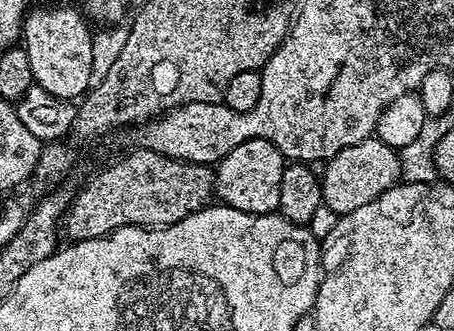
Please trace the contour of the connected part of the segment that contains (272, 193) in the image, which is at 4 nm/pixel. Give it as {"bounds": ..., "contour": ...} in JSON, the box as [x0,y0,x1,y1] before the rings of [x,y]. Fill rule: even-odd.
{"bounds":[214,138,287,213],"contour":[[[250,138],[216,163],[214,192],[217,201],[223,206],[240,208],[240,212],[275,213],[280,204],[280,180],[284,180],[287,165],[287,159],[268,140]]]}

